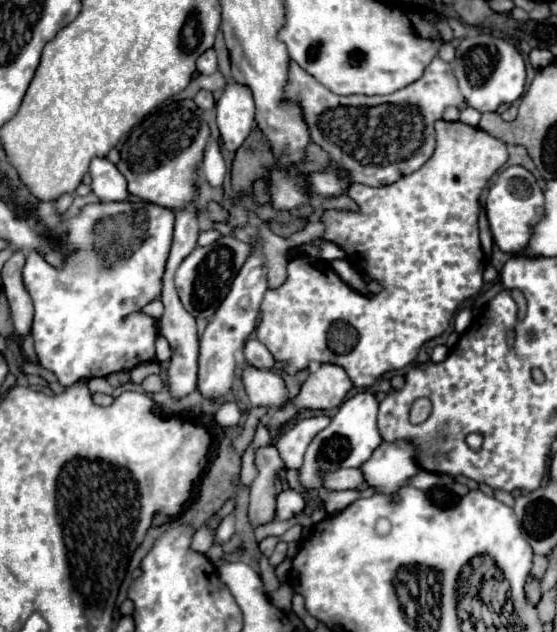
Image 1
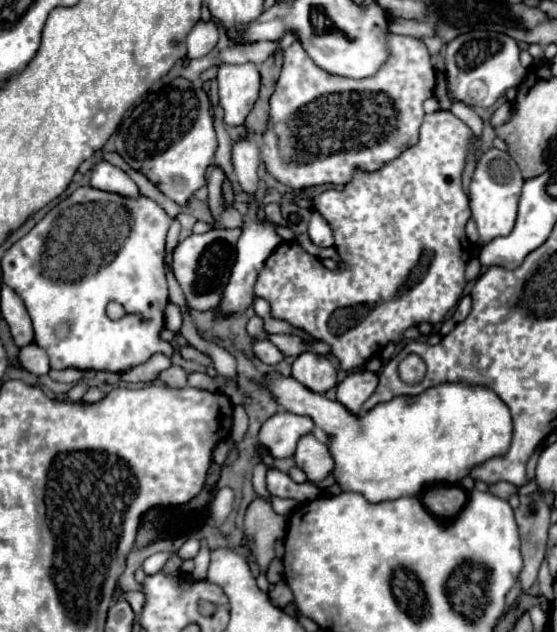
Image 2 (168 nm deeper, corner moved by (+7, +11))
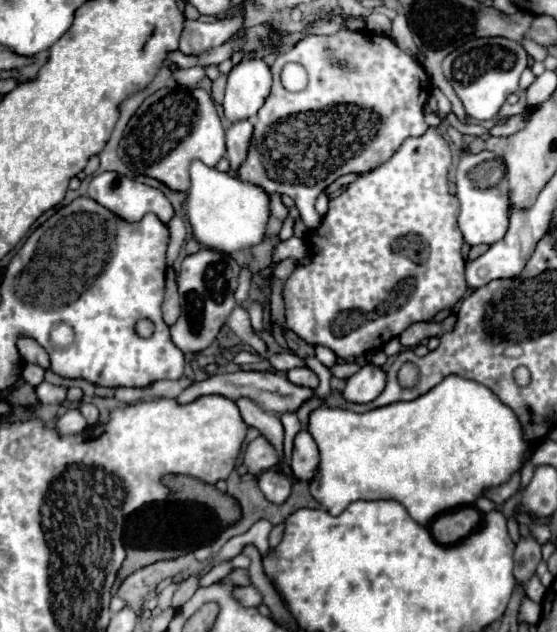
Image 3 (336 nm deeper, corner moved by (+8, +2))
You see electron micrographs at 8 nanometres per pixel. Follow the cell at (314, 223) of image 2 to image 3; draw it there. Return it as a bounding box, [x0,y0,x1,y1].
[238,30,432,232]

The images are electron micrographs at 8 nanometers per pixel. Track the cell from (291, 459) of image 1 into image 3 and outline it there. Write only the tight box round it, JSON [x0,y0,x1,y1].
[244,436,278,474]

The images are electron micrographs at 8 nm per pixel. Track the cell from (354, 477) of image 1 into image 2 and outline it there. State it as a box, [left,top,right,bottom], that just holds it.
[295,433,333,483]

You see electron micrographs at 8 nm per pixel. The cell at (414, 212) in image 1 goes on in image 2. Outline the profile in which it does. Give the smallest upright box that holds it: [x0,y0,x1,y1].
[255,111,479,371]

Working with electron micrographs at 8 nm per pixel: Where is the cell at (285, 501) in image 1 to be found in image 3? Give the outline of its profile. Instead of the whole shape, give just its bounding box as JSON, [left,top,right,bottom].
[258,470,292,504]

